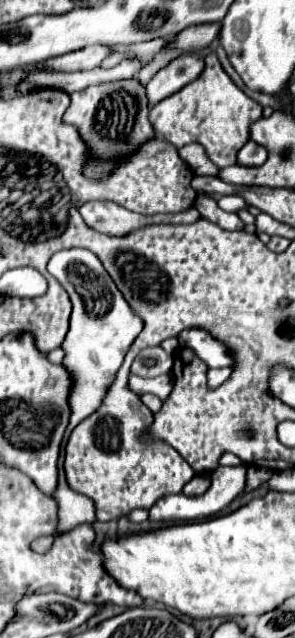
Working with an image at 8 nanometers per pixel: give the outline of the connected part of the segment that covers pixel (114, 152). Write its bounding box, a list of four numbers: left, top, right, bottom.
[63,79,155,181]

